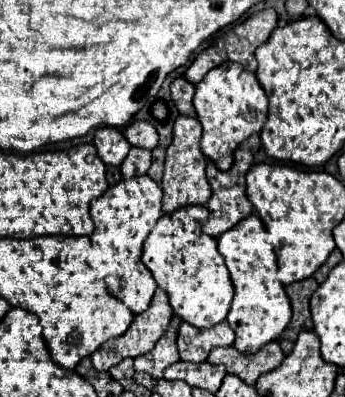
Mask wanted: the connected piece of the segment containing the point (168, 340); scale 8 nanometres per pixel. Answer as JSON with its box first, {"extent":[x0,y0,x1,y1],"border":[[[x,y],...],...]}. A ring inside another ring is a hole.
{"extent":[135,316,181,378],"border":[[[173,316],[167,332],[159,338],[159,342],[155,344],[155,348],[151,352],[141,354],[141,356],[135,358],[135,370],[147,372],[153,378],[163,378],[163,370],[167,366],[171,366],[173,362],[179,360],[177,344],[175,344],[179,324],[181,324],[181,318],[179,316]]]}

